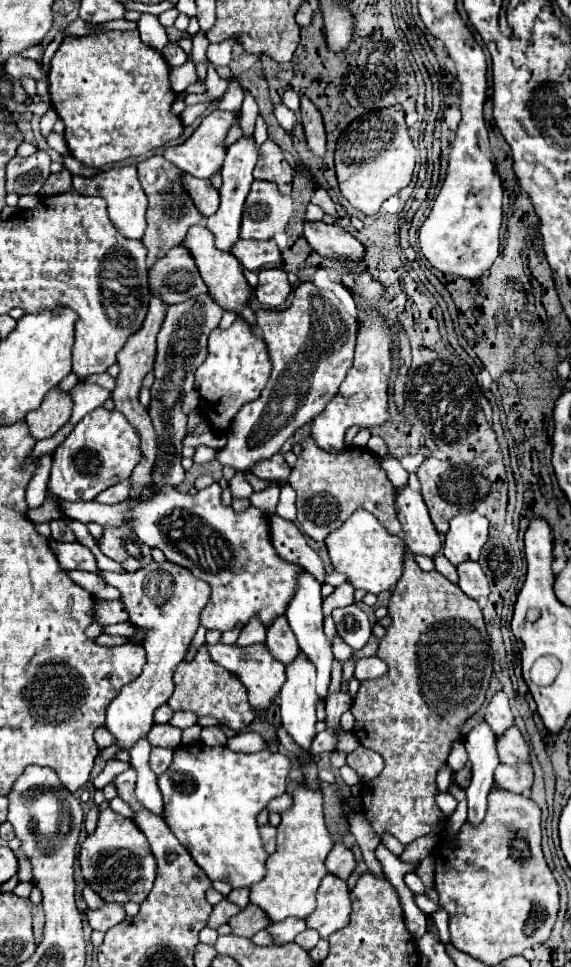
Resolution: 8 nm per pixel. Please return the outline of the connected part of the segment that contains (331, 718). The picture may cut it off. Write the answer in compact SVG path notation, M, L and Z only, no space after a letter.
M337 691L333 693L329 699L327 699L327 719L325 719L325 725L327 729L337 729L339 727L339 717L343 711L347 711L351 707L351 697L349 693L343 693L343 691Z

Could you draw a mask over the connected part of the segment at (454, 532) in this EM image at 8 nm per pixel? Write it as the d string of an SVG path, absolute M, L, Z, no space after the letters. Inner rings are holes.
M463 513L449 521L449 531L443 541L443 555L459 565L463 561L477 561L483 543L487 541L489 521L479 513Z

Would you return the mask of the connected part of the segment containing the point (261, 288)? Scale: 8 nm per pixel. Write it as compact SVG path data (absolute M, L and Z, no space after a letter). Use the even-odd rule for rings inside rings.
M263 269L257 275L259 275L259 283L255 287L257 301L265 307L279 307L291 291L287 273L283 269Z

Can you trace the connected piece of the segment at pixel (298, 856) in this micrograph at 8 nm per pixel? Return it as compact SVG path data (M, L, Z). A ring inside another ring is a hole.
M299 787L293 795L291 809L287 809L281 817L283 819L277 827L277 851L267 859L267 875L257 885L249 887L249 903L261 907L271 923L285 921L287 917L305 919L315 909L315 891L327 875L323 861L333 847L323 817L321 791Z

